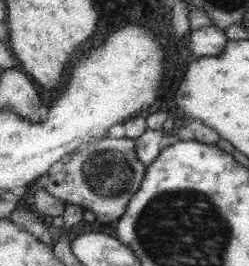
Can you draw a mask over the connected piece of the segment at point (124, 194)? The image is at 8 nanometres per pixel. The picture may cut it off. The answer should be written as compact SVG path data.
M103 138L83 145L73 155L50 172L41 182L51 197L66 204L90 211L103 223L113 223L126 211L146 175L143 165L134 152L134 141L127 138Z

